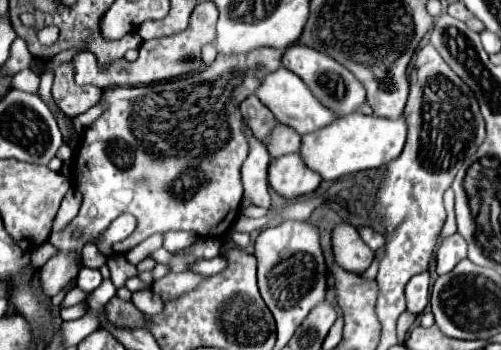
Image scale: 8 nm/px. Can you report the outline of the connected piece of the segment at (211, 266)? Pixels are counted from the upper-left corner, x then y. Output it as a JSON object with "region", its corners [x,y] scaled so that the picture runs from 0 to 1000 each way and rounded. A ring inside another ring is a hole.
{"region":[[[445,729],[429,734],[429,740],[413,740],[413,746],[393,746],[393,751],[381,763],[381,774],[405,780],[405,786],[433,786],[433,780],[441,780],[445,769],[453,769],[453,746],[449,746]]]}

